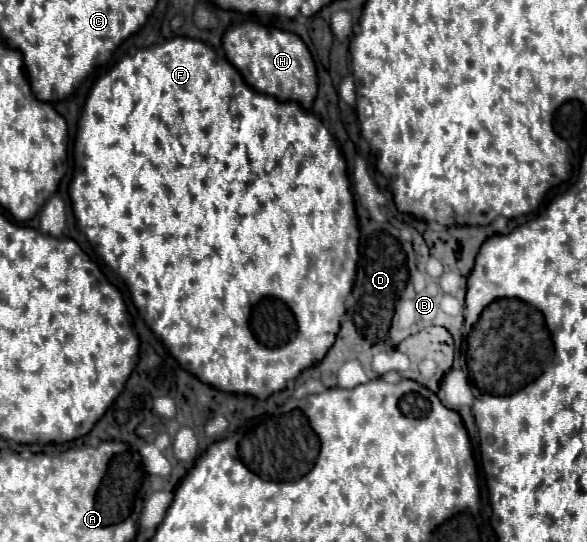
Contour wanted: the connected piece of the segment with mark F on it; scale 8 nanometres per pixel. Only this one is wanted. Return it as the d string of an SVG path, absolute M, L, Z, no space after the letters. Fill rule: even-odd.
M178 36L144 48L134 56L125 56L97 79L78 122L74 168L74 180L70 182L68 192L78 228L96 248L96 254L126 280L140 316L164 342L182 370L216 390L266 400L274 392L284 390L300 372L318 364L326 356L340 328L344 300L352 290L360 232L350 182L346 178L346 162L332 140L332 134L316 116L304 112L294 102L280 104L272 96L254 92L244 84L236 68L232 68L226 58L220 58L210 46L200 40ZM264 298L272 298L272 304L258 304Z

